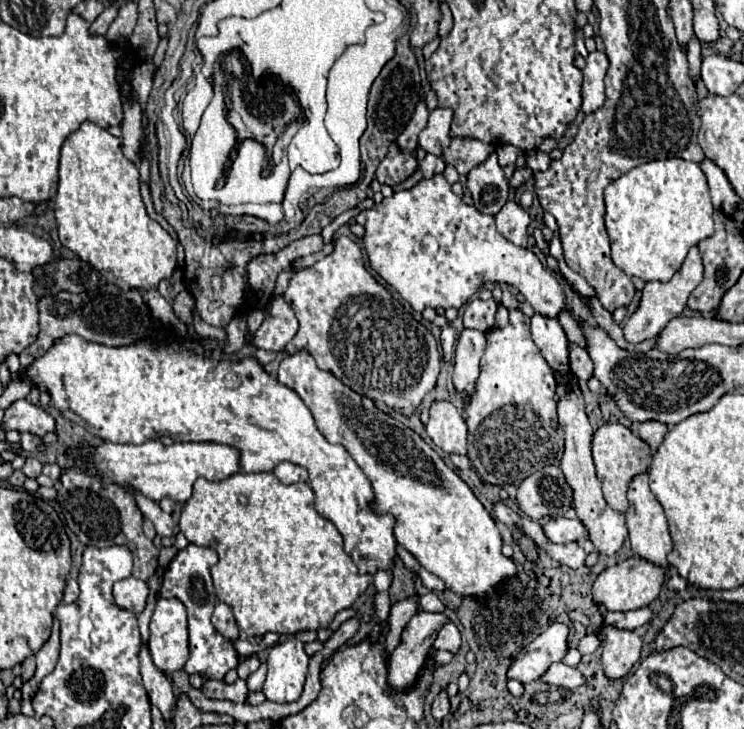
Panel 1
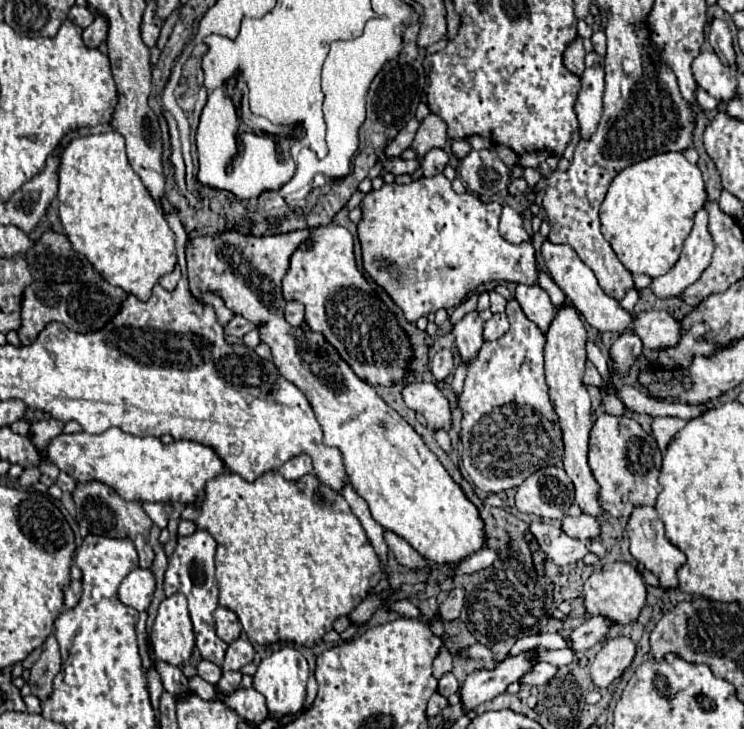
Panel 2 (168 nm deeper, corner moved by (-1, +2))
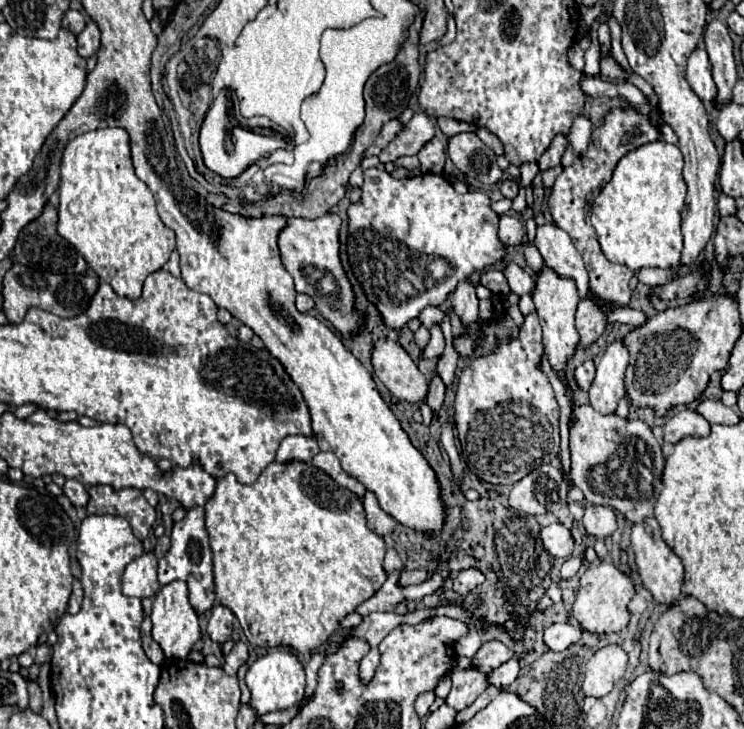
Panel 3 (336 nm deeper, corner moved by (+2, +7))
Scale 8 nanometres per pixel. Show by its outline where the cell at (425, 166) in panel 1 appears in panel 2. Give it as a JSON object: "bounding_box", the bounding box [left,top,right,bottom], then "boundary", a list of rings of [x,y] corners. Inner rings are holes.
{"bounding_box":[420,150,448,176],"boundary":[[[430,150],[422,160],[420,160],[420,166],[424,170],[424,176],[436,176],[444,170],[448,162],[448,154],[444,150]]]}

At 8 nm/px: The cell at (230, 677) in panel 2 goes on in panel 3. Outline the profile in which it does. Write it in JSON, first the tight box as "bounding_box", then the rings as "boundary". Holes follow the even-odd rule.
{"bounding_box":[223,641,247,675],"boundary":[[[237,641],[233,645],[233,649],[229,651],[229,655],[225,657],[223,669],[227,675],[237,675],[237,669],[247,661],[247,645],[243,641]]]}

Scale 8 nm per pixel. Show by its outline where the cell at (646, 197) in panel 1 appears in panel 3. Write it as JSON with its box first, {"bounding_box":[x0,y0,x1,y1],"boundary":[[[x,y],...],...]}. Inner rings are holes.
{"bounding_box":[591,139,687,271],"boundary":[[[661,139],[641,145],[627,155],[623,155],[613,171],[611,181],[601,189],[597,199],[591,207],[591,221],[599,235],[599,243],[603,255],[611,263],[627,265],[633,271],[643,267],[677,267],[683,249],[683,235],[681,235],[681,211],[685,203],[687,185],[683,181],[683,155],[677,145],[669,145]]]}

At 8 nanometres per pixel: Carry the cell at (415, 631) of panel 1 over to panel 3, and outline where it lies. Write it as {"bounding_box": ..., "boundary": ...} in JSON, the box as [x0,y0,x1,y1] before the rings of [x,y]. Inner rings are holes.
{"bounding_box":[453,569,485,595],"boundary":[[[465,569],[459,573],[459,577],[453,581],[453,589],[459,591],[459,595],[467,595],[469,591],[473,591],[477,585],[481,585],[485,581],[485,575],[479,569]]]}

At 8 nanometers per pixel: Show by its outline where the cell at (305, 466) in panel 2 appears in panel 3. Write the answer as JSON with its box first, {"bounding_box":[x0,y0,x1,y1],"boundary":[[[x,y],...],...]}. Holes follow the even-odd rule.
{"bounding_box":[277,433,319,461],"boundary":[[[313,433],[309,437],[305,435],[287,435],[279,449],[277,449],[277,461],[311,461],[319,453],[319,435]]]}

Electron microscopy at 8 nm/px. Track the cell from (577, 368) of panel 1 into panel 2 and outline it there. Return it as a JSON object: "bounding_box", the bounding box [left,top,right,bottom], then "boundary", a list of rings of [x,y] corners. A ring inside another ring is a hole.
{"bounding_box":[584,360,602,386],"boundary":[[[588,360],[586,362],[586,372],[584,372],[584,384],[592,384],[592,386],[602,386],[602,378],[598,374],[598,370],[594,368],[594,364]]]}

